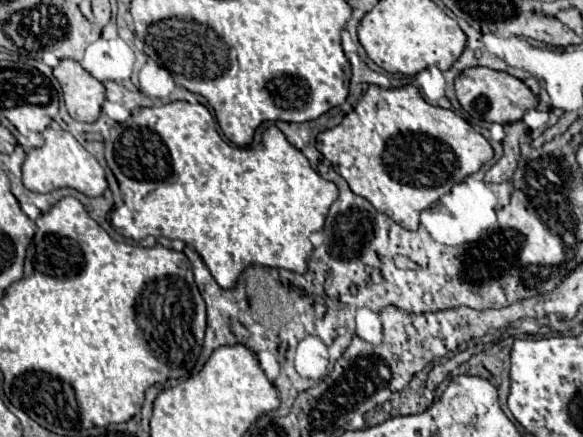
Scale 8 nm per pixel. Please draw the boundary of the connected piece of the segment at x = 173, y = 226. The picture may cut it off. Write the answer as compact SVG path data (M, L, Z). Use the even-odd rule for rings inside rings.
M178 100L178 102L162 104L162 106L140 108L138 114L130 116L124 124L118 124L116 128L112 128L112 134L110 134L108 142L106 142L106 162L108 162L110 170L114 172L117 182L120 184L122 196L124 196L124 204L114 208L110 215L111 224L114 224L120 230L120 234L124 234L124 238L132 238L136 242L140 242L146 236L156 236L156 238L166 236L166 238L172 238L172 240L174 238L184 240L188 246L192 246L202 256L202 260L206 262L210 274L214 276L214 280L222 288L232 288L236 284L240 272L246 266L250 266L250 264L262 264L262 266L272 266L272 268L286 268L286 270L292 270L292 272L298 272L298 274L306 272L306 254L312 252L310 234L318 232L324 226L324 218L328 214L328 208L338 198L336 184L324 180L318 172L314 172L310 162L306 160L306 156L300 150L296 150L276 126L270 126L270 128L264 130L262 142L256 148L238 148L238 146L228 144L228 142L222 140L222 136L214 128L212 114L208 112L206 106L202 106L198 102L190 104L190 102L180 102Z

